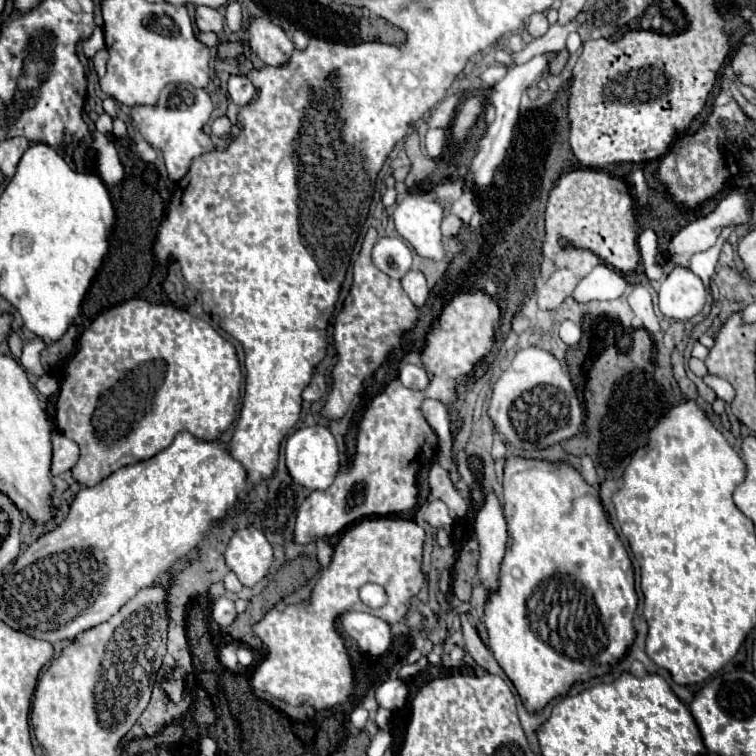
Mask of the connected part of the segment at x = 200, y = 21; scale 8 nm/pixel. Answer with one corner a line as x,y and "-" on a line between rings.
197,7
195,23
199,31
213,31
213,33
223,31
223,17
217,9
211,9
211,7

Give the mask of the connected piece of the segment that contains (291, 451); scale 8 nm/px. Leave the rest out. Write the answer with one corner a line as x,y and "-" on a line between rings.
325,425
303,427
295,431
285,443
285,463
291,479
311,491
325,491
339,471
339,451
331,431

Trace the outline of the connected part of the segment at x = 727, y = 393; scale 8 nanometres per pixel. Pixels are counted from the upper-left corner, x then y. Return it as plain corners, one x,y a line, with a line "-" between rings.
705,375
703,381
717,393
719,399
723,399
725,403
731,403
731,401
733,401
735,391
733,391
733,387
731,387
729,381
725,381
725,379
721,379
721,377
715,377
715,375

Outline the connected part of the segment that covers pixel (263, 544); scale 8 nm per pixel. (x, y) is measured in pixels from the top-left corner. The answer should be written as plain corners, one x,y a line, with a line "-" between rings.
243,527
233,533
225,559
245,587
255,587
265,579
273,563
273,547
261,531
255,527

